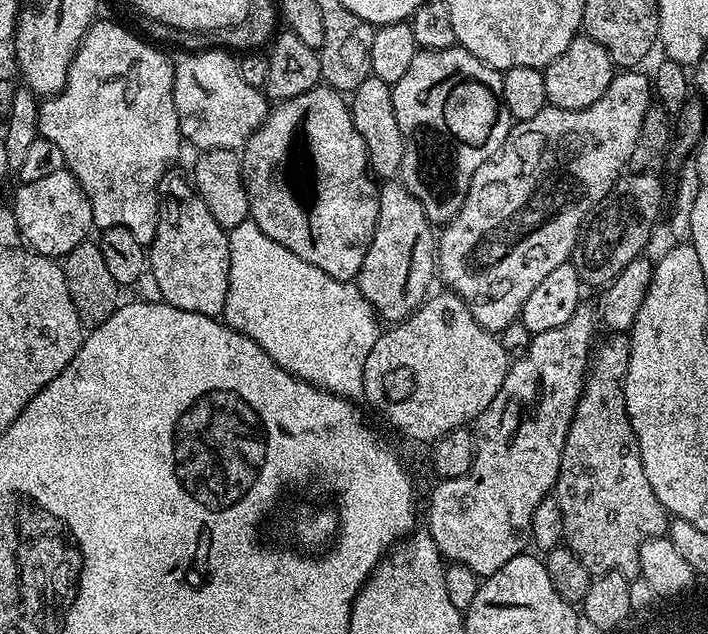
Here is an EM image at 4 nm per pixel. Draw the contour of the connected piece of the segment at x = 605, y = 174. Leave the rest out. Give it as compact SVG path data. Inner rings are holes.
M644 70L617 71L613 75L610 86L606 86L606 94L602 94L602 98L598 98L598 102L594 102L594 106L586 106L582 110L562 110L545 106L542 110L538 110L538 114L534 114L532 120L513 123L512 131L504 139L499 150L489 160L482 162L482 166L478 166L478 170L470 182L470 190L466 194L466 202L462 202L462 210L458 210L455 218L443 225L441 232L444 233L439 233L436 245L436 266L439 279L441 276L449 284L447 287L464 300L470 314L488 332L500 334L511 324L517 323L526 298L530 298L530 290L534 290L534 286L538 286L538 282L542 282L542 278L546 278L546 274L550 274L550 270L569 263L572 248L576 244L576 236L584 225L584 219L595 208L597 202L606 198L608 191L615 186L625 169L631 165L634 146L638 142L638 134L642 130L642 118L646 118L646 110L653 107L654 104L654 89L649 73L640 71Z

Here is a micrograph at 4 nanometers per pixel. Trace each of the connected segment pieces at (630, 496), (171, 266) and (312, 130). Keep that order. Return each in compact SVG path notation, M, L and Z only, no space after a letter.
M612 334L601 348L599 345L591 353L584 389L562 446L562 462L554 489L562 510L563 543L593 577L607 572L621 572L629 578L635 577L640 571L640 547L647 540L663 537L670 523L669 513L658 502L654 490L650 490L650 482L646 482L646 470L642 466L638 442L626 410L624 379L628 373L629 347L629 341L623 335Z
M195 194L189 196L189 200L179 200L178 197L172 196L169 198L168 201L165 202L165 204L163 201L163 203L159 205L158 211L156 213L156 233L154 234L154 238L152 239L150 251L147 253L146 256L146 264L147 267L150 269L150 276L152 272L152 280L154 283L156 283L157 290L160 291L159 299L163 301L163 303L169 304L170 306L174 306L178 310L186 310L187 312L193 312L194 314L202 314L203 316L210 316L216 318L219 317L221 313L223 313L224 307L226 306L226 294L228 293L228 283L230 282L230 246L228 245L228 232L222 226L218 226L218 222L214 222L214 214L210 214L210 210L206 210L206 202L202 202L200 200L200 197Z
M317 86L306 90L306 94L298 94L298 98L279 101L269 111L268 117L260 123L259 130L248 140L247 144L243 145L242 167L244 170L244 185L248 191L250 219L259 226L262 234L274 238L274 242L278 242L282 246L286 246L286 250L298 254L298 258L318 266L318 270L330 274L330 278L349 282L355 281L356 276L360 273L362 258L366 258L366 250L372 241L374 226L378 222L380 194L377 181L370 175L368 151L362 142L362 134L358 134L358 130L352 121L352 109L349 101L341 93L337 92L336 89L327 86Z

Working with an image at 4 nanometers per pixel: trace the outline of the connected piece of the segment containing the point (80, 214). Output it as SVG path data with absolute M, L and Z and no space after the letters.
M67 170L58 174L49 174L38 182L26 182L17 187L16 197L10 201L10 207L20 231L21 241L39 256L62 258L74 246L89 239L93 231L92 207L84 187L76 180L76 176Z

